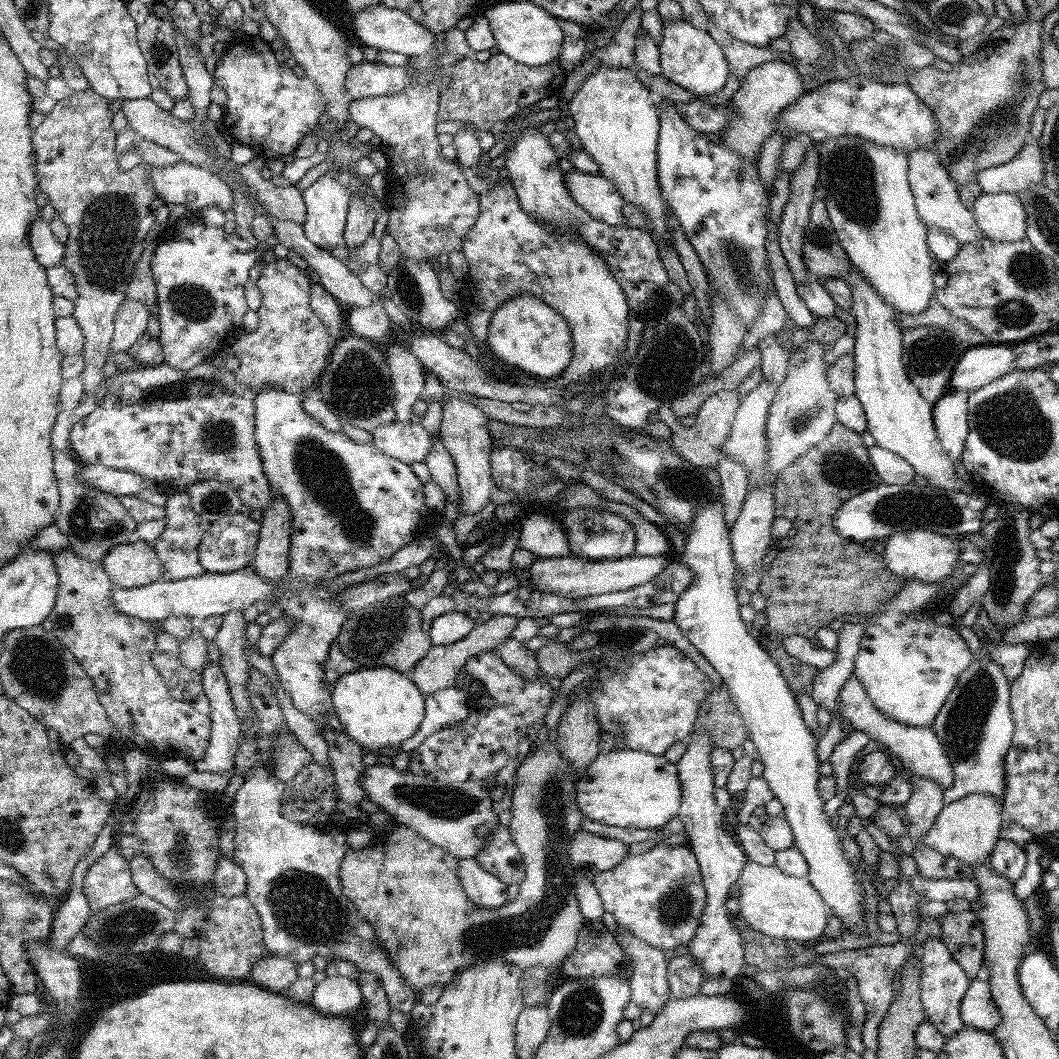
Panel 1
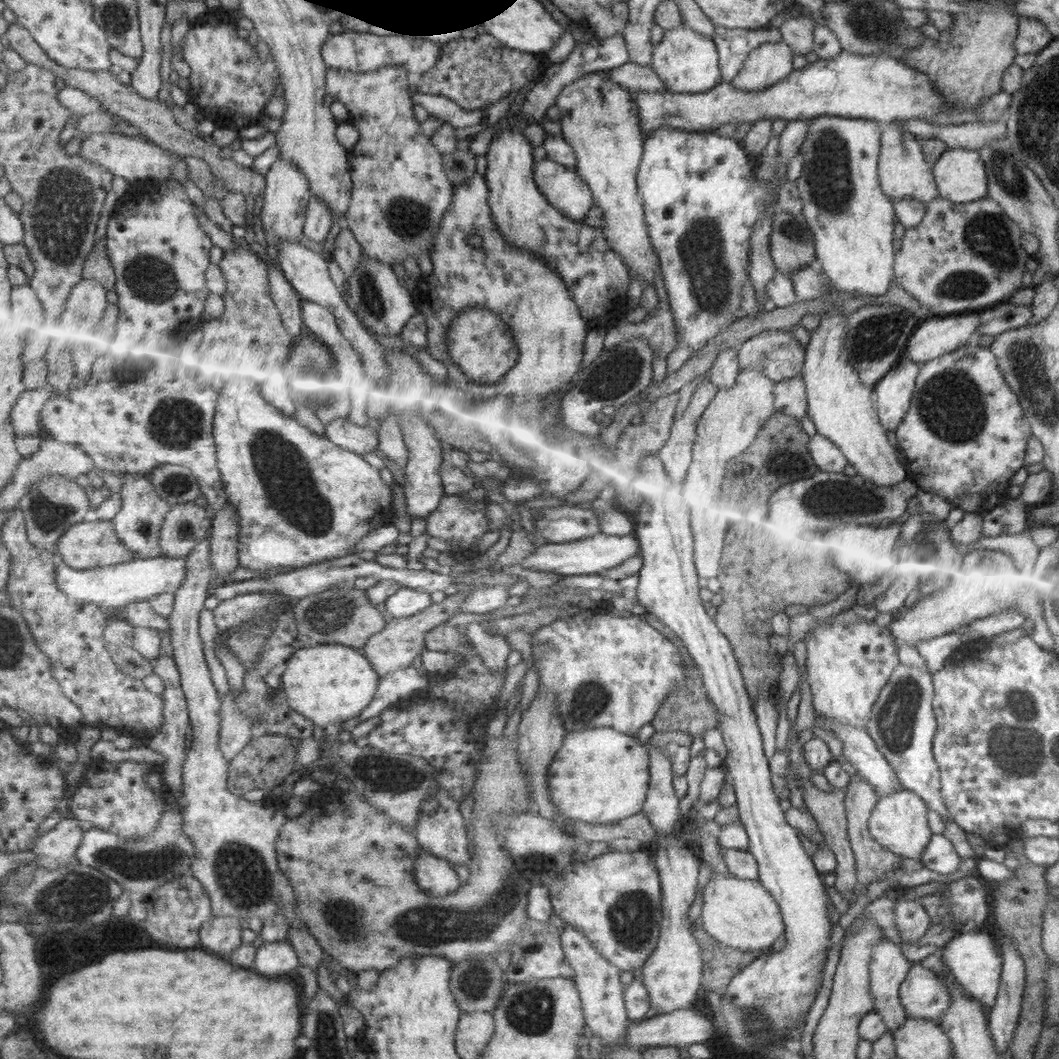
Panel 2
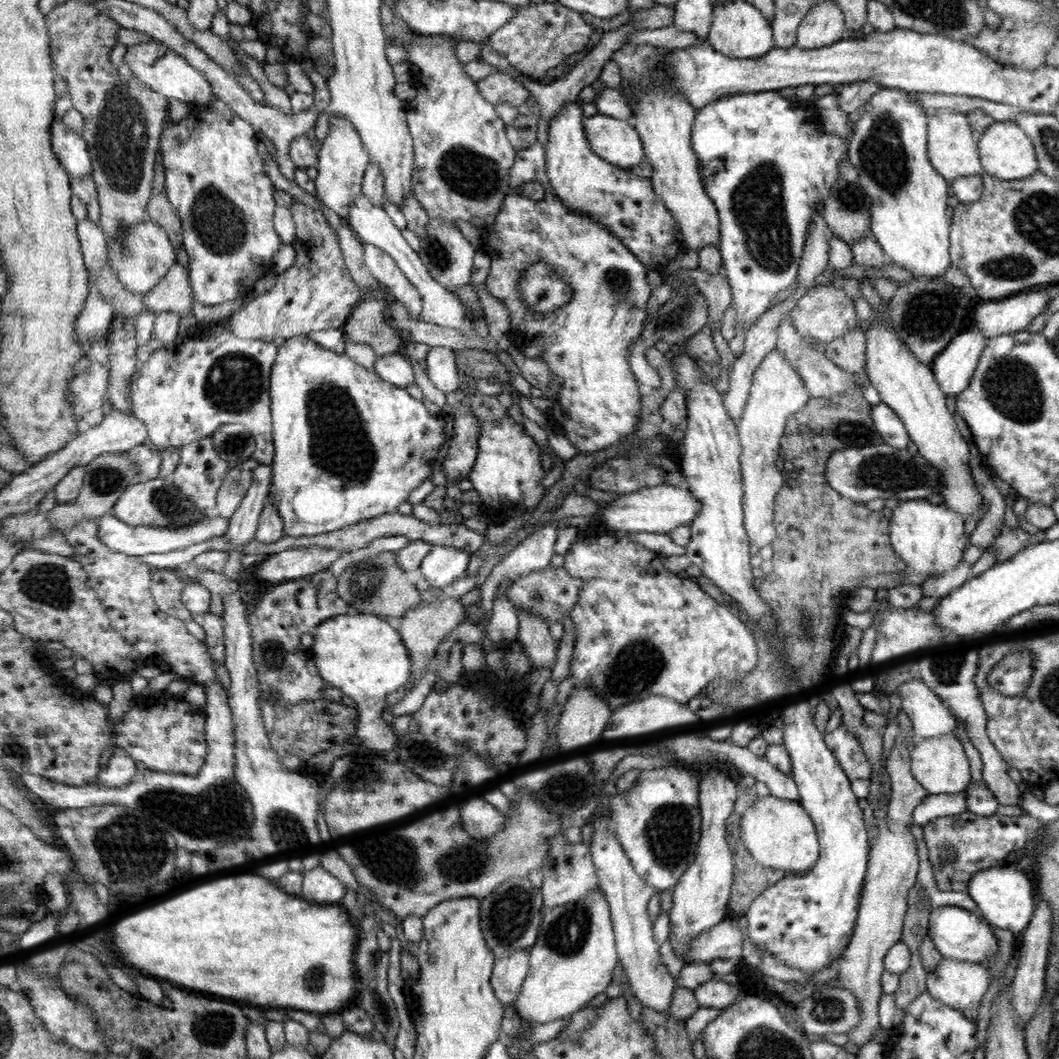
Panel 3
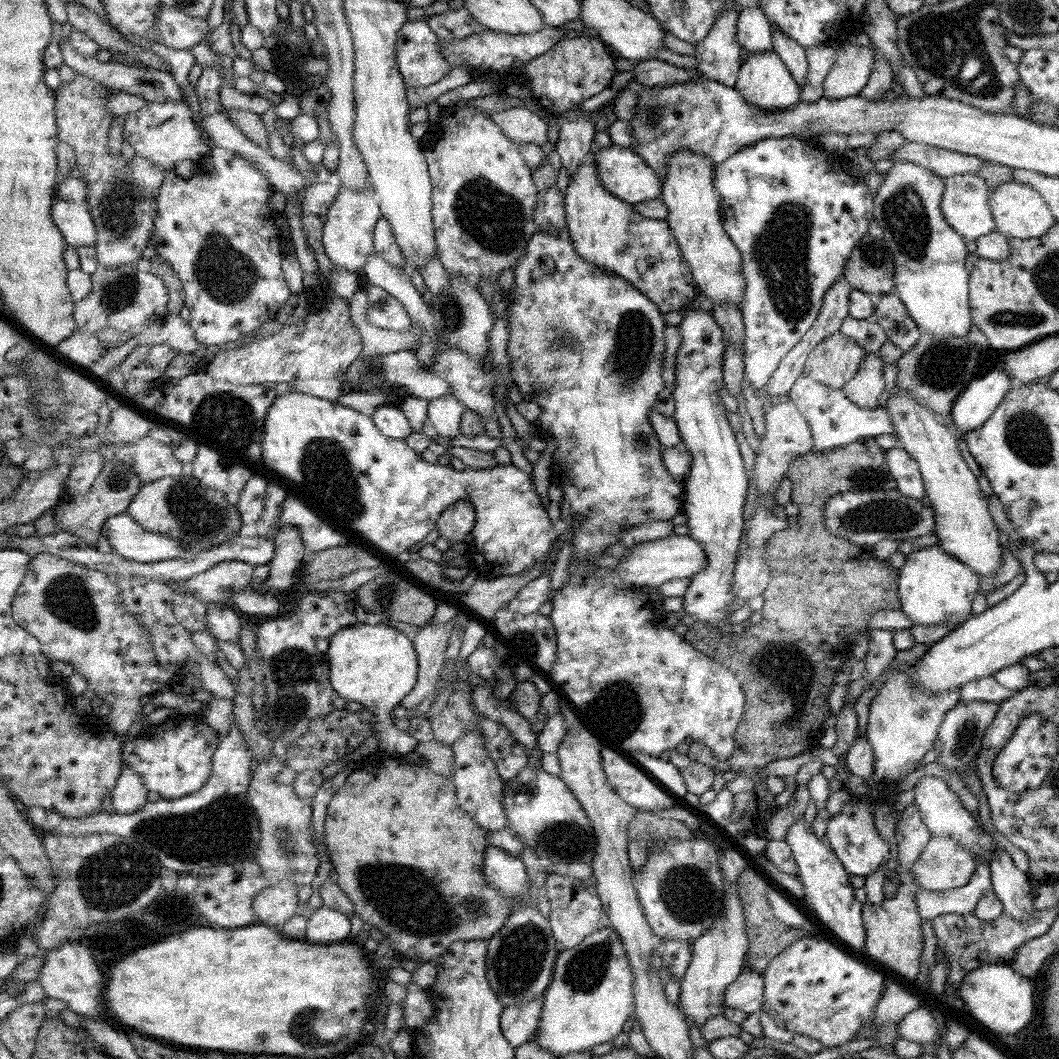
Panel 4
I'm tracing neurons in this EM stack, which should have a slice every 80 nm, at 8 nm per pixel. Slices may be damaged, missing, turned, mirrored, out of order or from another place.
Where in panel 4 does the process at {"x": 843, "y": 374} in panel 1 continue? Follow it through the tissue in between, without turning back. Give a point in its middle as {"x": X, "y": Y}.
{"x": 833, "y": 362}

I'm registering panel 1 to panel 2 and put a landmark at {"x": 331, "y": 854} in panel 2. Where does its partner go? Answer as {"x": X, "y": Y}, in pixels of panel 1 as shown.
{"x": 388, "y": 880}

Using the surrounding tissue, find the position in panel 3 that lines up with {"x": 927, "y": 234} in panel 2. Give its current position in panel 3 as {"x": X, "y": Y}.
{"x": 980, "y": 210}

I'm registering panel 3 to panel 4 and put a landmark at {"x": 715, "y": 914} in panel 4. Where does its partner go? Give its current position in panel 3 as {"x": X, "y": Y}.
{"x": 700, "y": 856}

